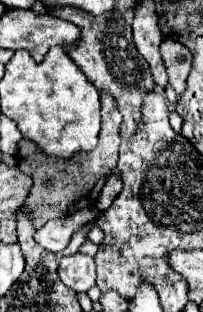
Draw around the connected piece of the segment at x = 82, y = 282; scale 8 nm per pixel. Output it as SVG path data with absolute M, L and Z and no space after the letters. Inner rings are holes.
M75 253L71 257L63 257L59 265L61 281L75 289L77 293L89 291L95 285L95 261L89 255Z

